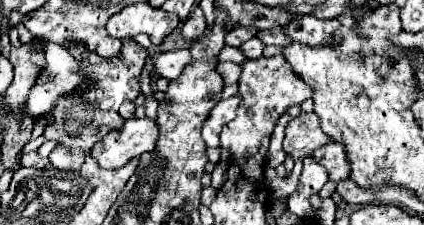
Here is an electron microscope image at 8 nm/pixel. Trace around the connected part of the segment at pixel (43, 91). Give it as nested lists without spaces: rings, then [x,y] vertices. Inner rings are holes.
[[[41,40],[41,48],[45,50],[45,70],[33,84],[29,102],[25,102],[25,110],[33,116],[45,114],[61,96],[85,86],[79,64],[61,44]]]

